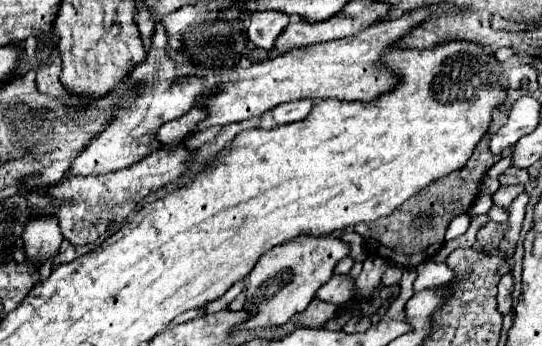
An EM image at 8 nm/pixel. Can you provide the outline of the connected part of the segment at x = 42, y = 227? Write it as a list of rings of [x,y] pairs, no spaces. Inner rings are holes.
[[[35,217],[27,223],[23,231],[25,255],[37,263],[45,263],[59,253],[63,235],[59,231],[55,217]]]

